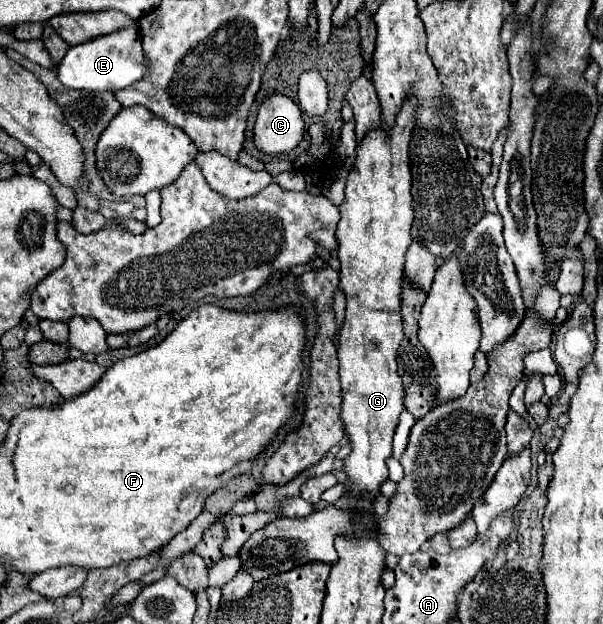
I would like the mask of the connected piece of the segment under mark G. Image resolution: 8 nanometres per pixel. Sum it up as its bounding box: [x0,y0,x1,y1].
[335,97,417,497]

